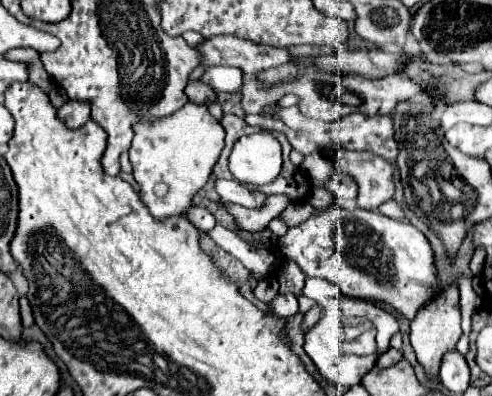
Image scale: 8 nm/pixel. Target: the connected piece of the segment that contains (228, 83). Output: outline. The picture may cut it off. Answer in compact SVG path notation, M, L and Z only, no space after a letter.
M213 66L207 68L199 80L210 85L213 90L232 93L241 86L241 70L234 67Z

